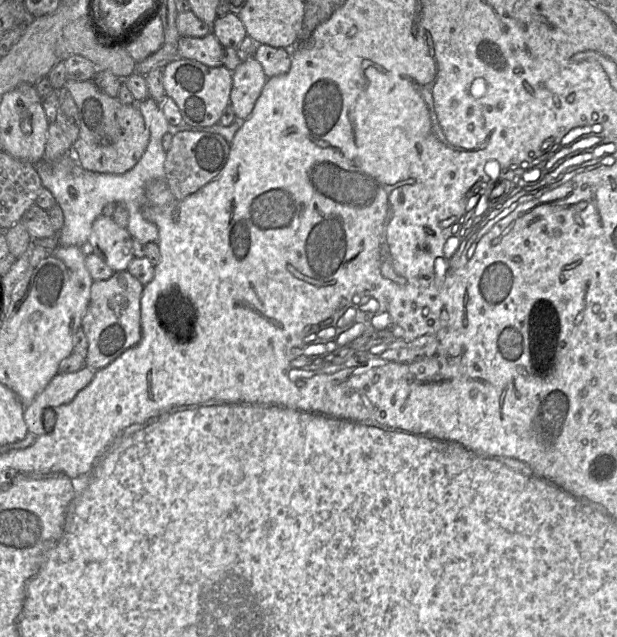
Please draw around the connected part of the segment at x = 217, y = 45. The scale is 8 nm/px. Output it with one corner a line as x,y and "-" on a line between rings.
212,32
201,38
180,36
177,51
181,58
197,60
209,67
223,66
223,46

